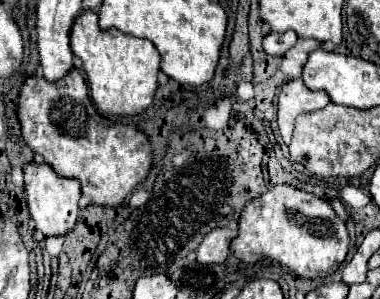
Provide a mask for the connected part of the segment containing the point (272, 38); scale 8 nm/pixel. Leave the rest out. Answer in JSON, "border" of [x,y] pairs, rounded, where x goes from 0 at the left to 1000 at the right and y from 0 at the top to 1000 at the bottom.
{"border":[[[742,107],[742,114],[705,114],[700,127],[695,127],[695,167],[700,167],[700,181],[716,181],[716,187],[742,187],[742,181],[753,181],[774,147],[784,140],[784,120],[774,114],[774,107]]]}

